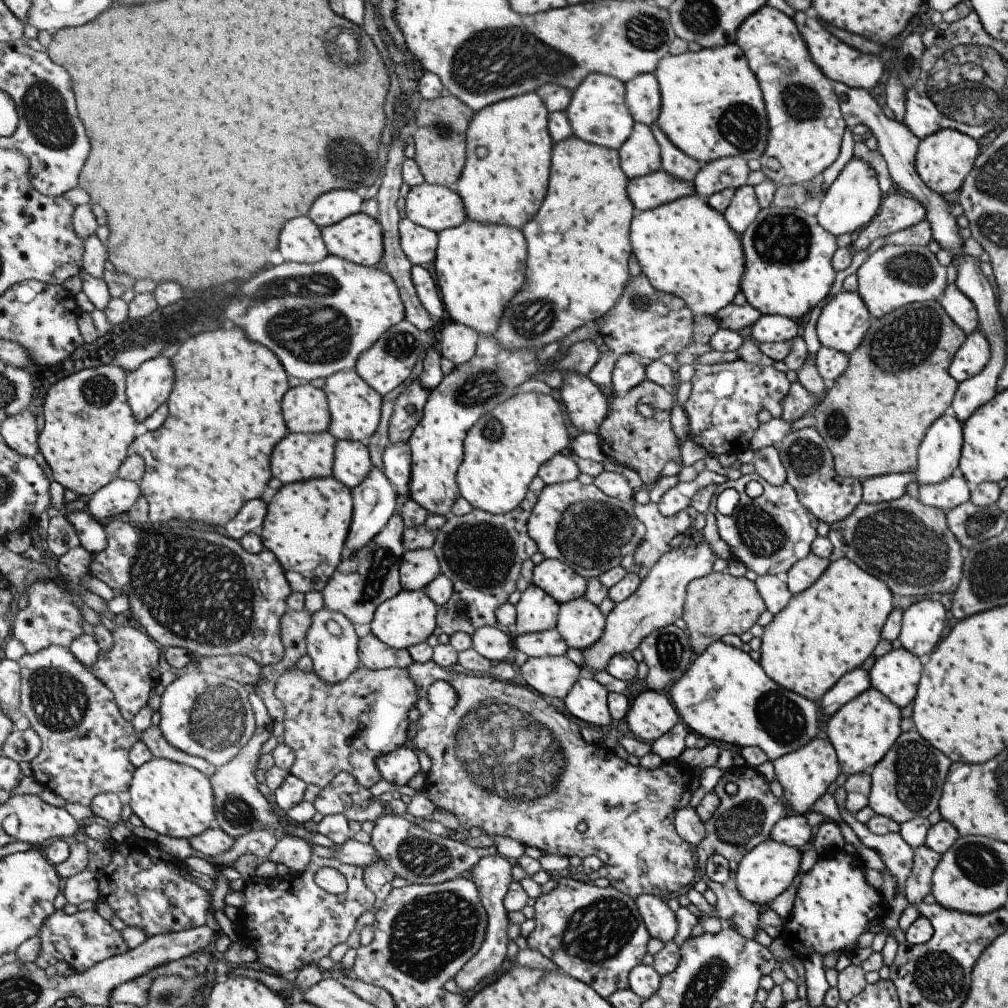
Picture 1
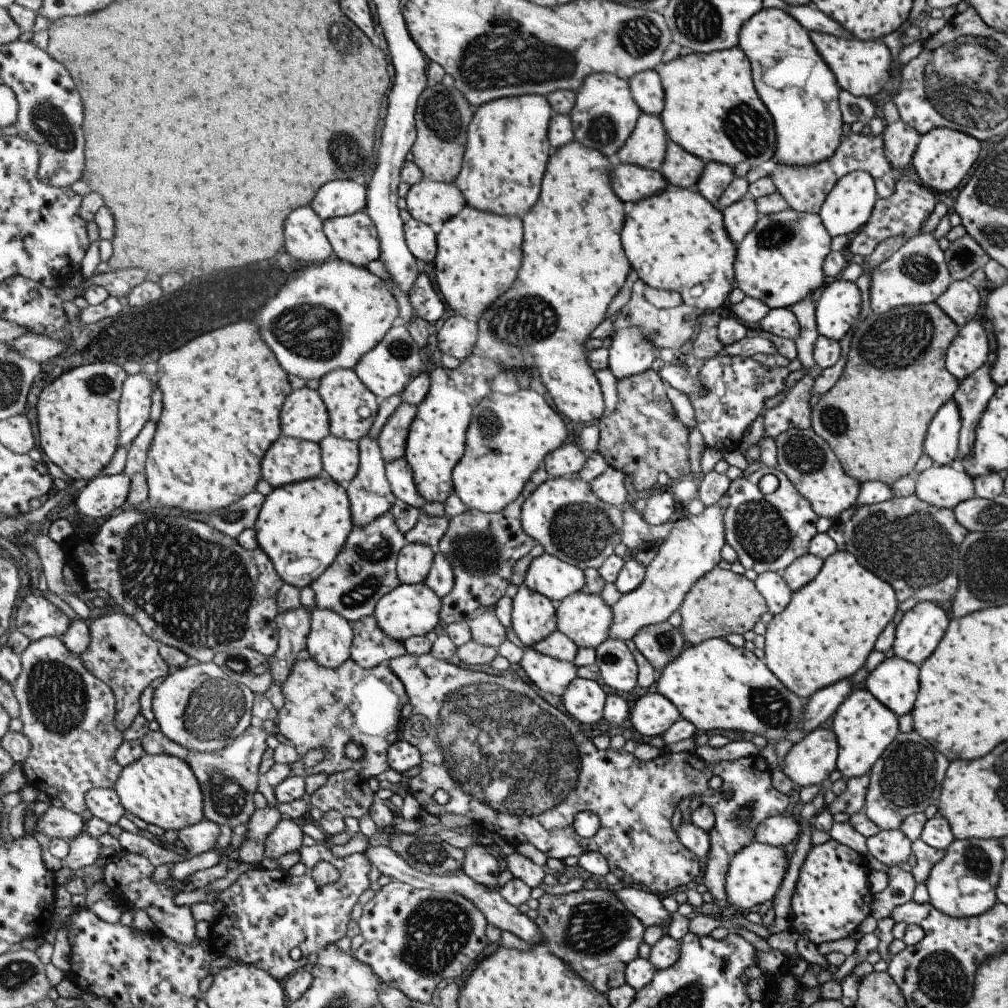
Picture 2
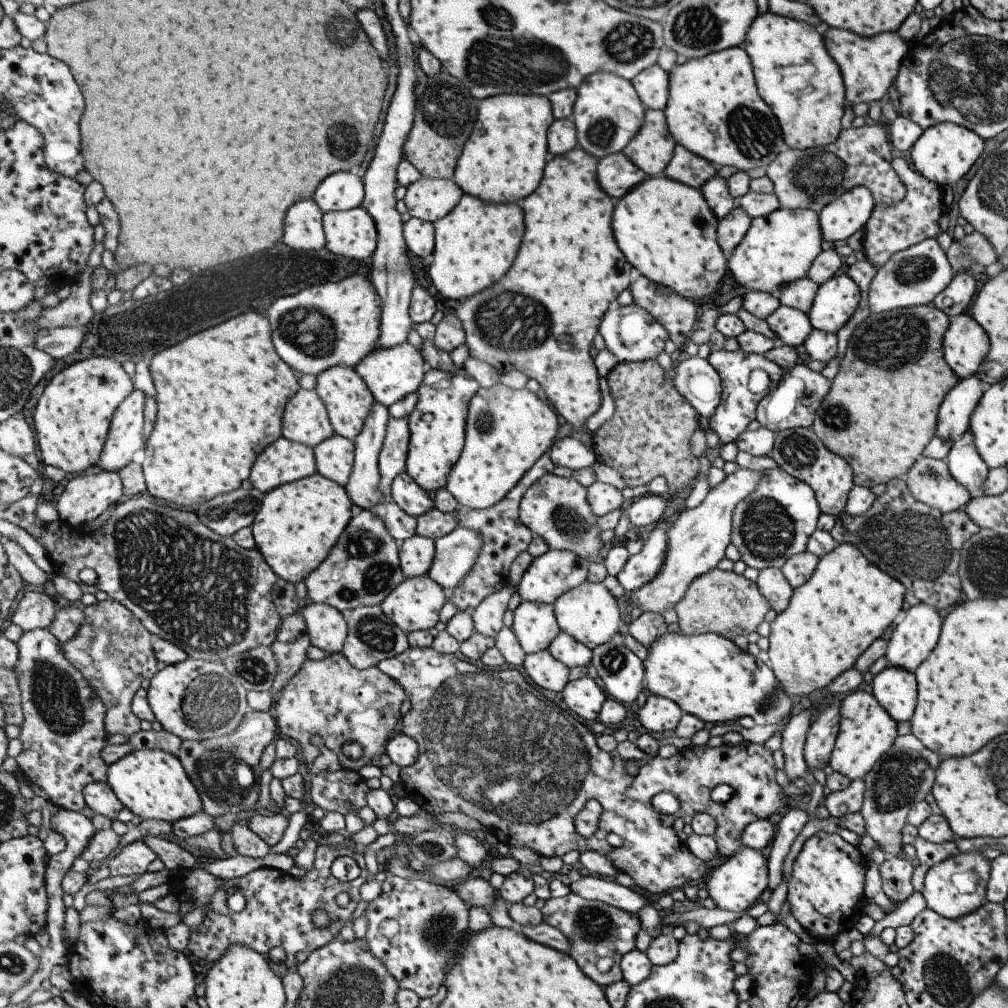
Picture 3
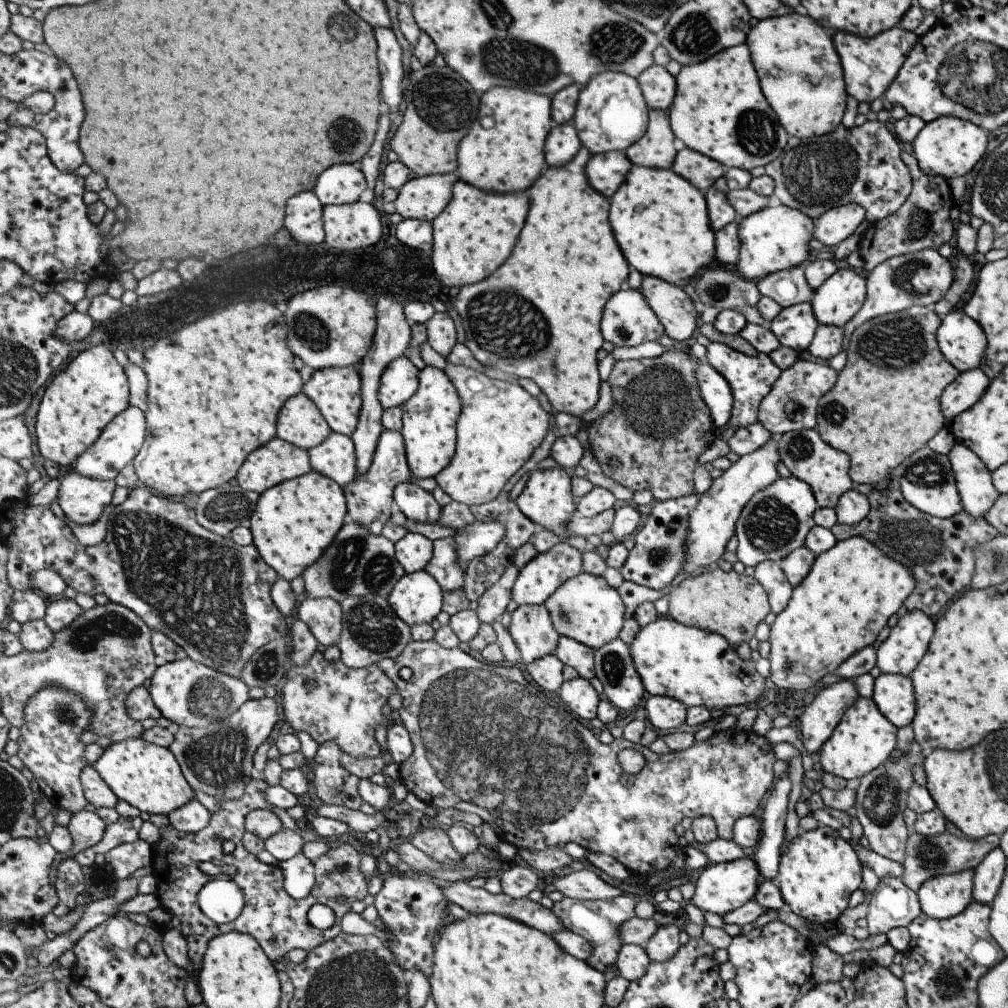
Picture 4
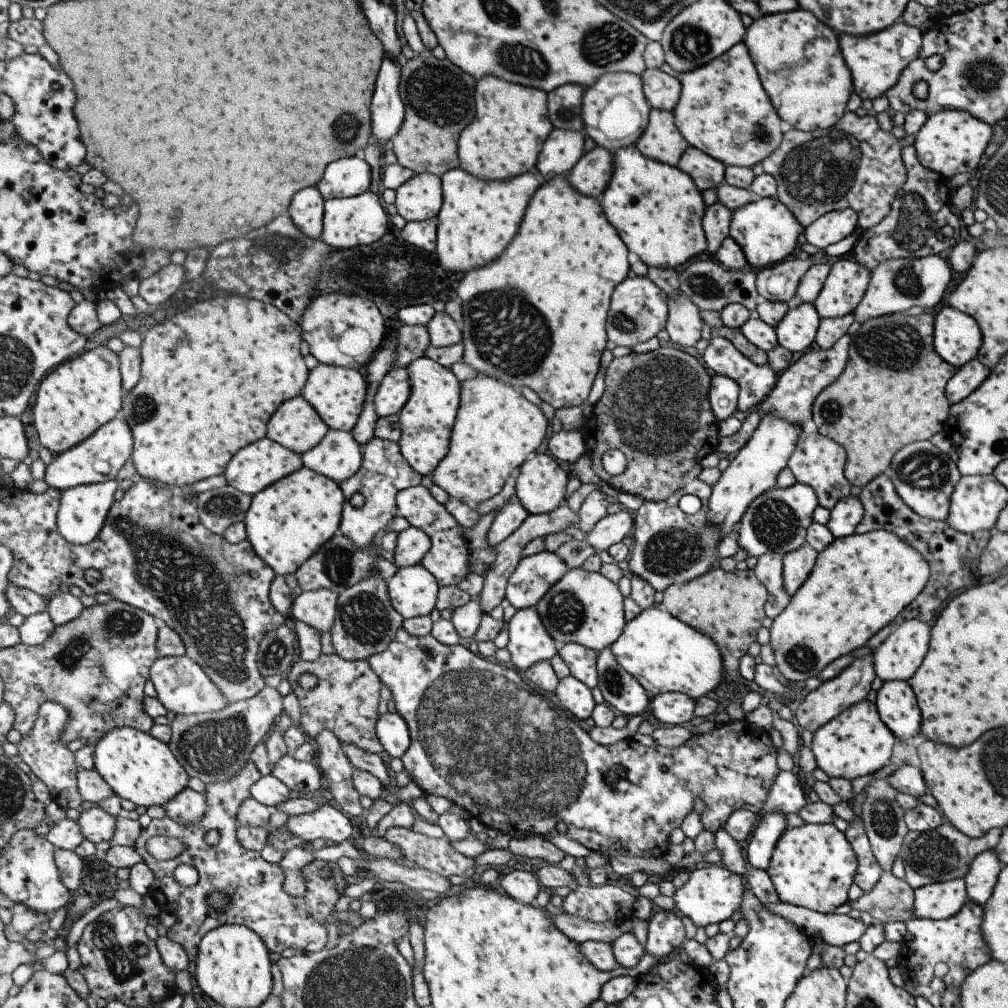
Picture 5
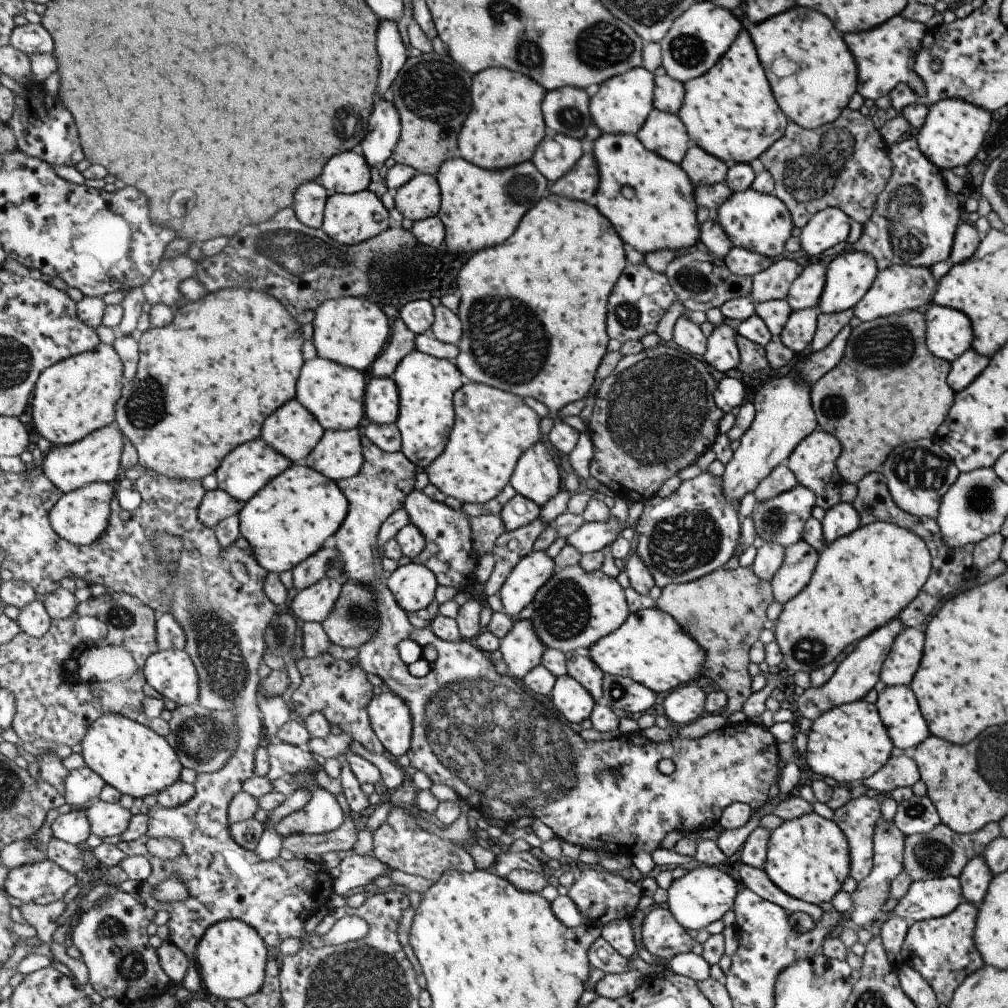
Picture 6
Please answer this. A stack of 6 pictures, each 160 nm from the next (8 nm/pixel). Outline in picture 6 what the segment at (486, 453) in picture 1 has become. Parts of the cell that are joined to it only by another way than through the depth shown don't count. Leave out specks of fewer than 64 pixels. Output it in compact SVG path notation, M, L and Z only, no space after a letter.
M467 381L456 392L456 424L445 452L425 471L429 482L461 503L488 503L512 482L520 458L541 442L541 416L522 396L497 387Z

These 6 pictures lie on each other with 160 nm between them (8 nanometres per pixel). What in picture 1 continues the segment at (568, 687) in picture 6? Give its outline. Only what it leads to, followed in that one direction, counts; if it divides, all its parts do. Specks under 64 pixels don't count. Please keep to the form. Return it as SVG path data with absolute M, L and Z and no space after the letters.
M582 676L564 699L573 717L593 724L593 727L609 726L613 716L609 712L609 690L592 676Z

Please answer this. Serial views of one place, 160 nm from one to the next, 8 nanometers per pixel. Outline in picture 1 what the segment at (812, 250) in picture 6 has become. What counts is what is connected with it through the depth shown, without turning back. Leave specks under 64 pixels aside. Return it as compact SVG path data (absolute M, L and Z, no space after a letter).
M852 157L829 185L815 214L815 219L819 222L819 226L833 237L845 233L851 234L858 228L864 228L877 215L882 202L881 194L872 168Z

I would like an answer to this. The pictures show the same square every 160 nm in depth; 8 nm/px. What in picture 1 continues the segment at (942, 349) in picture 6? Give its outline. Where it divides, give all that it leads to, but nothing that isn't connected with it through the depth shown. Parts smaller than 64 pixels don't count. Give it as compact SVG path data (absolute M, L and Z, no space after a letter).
M975 330L964 336L963 343L953 356L947 373L955 382L963 382L967 378L976 376L983 370L989 359L987 340L981 332Z

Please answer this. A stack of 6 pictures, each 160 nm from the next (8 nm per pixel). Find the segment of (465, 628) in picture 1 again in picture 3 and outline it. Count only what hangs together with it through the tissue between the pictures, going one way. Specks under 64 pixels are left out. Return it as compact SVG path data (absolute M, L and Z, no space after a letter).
M547 450L544 456L541 456L537 460L536 466L533 466L529 470L528 474L525 474L524 478L504 500L501 500L496 506L489 509L471 509L470 507L461 506L457 511L461 525L466 528L473 528L473 530L481 530L481 534L485 536L485 546L473 566L473 570L469 572L469 575L459 582L459 585L454 589L452 593L449 593L449 600L458 608L460 612L465 612L467 608L473 608L474 610L479 607L485 598L495 594L495 592L501 592L503 588L507 588L509 584L512 584L510 580L510 570L517 558L522 553L527 551L533 543L535 534L533 530L530 530L520 518L520 505L525 497L525 492L537 482L553 472L555 464L551 459L551 452Z

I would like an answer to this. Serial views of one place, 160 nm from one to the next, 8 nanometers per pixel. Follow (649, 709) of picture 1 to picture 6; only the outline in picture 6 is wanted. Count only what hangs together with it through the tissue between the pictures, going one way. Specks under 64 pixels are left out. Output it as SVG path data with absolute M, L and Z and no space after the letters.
M686 685L669 693L662 702L664 714L678 727L695 722L705 714L705 690Z

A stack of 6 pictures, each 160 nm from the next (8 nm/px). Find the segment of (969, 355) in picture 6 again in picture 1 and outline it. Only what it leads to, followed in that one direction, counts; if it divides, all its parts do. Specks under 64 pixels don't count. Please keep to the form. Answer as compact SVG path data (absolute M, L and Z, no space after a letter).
M948 411L928 427L917 450L917 485L937 484L954 475L962 448L961 425Z

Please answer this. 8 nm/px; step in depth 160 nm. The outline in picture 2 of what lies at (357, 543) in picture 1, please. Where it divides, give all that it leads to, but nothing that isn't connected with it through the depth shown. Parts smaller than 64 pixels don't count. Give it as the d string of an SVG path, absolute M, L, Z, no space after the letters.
M364 437L360 442L360 472L357 477L347 487L349 499L352 502L352 518L354 525L360 525L361 527L367 527L371 525L373 521L378 517L384 516L386 513L391 512L398 502L397 496L392 492L392 487L388 482L386 476L387 463L384 460L380 444L377 439Z

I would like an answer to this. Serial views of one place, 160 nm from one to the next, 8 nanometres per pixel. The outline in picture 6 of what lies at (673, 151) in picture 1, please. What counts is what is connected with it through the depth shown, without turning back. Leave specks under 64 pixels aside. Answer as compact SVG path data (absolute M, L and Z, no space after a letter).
M699 145L691 146L681 166L692 178L696 187L723 183L727 170L724 162L708 155Z

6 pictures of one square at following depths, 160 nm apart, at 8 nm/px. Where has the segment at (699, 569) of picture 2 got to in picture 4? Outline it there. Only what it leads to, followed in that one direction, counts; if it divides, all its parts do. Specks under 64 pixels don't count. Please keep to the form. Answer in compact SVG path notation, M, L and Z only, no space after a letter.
M769 436L769 440L761 448L739 456L737 461L731 463L731 466L723 471L719 478L712 480L711 486L702 496L699 505L691 512L691 520L689 520L691 526L689 538L687 538L687 560L685 560L683 573L691 574L693 570L715 564L721 558L727 540L733 536L736 522L753 494L767 489L769 484L777 480L777 464L781 460L777 452L777 441L776 436Z

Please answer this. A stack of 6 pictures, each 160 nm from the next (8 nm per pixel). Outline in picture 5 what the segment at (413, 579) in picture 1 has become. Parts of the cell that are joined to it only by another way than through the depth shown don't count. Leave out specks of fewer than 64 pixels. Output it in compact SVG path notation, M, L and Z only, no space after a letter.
M411 525L410 528L399 533L394 562L399 568L422 564L421 560L431 548L431 538L423 530Z

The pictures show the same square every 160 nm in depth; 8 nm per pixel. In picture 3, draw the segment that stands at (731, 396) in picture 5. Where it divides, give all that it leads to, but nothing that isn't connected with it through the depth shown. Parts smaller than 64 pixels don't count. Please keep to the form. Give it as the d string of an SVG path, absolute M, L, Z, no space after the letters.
M693 357L676 366L673 382L705 418L713 416L713 410L721 400L721 382L717 372L703 358Z

